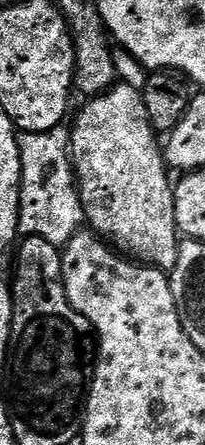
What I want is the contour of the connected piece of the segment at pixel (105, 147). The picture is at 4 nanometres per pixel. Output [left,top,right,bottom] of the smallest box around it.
[70,83,181,269]

